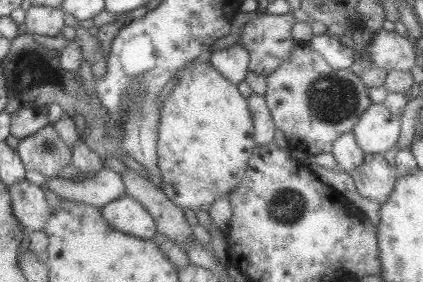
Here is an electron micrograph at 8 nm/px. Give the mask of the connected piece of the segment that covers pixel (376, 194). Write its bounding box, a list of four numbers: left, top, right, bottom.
[349,153,399,204]

